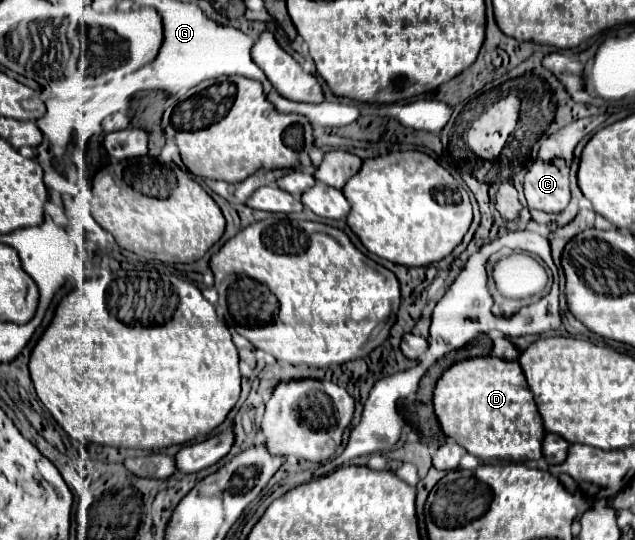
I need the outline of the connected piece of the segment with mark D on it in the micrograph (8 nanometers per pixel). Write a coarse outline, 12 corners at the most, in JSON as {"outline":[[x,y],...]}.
{"outline":[[518,361],[454,363],[442,431],[482,461],[542,459],[546,429]]}

